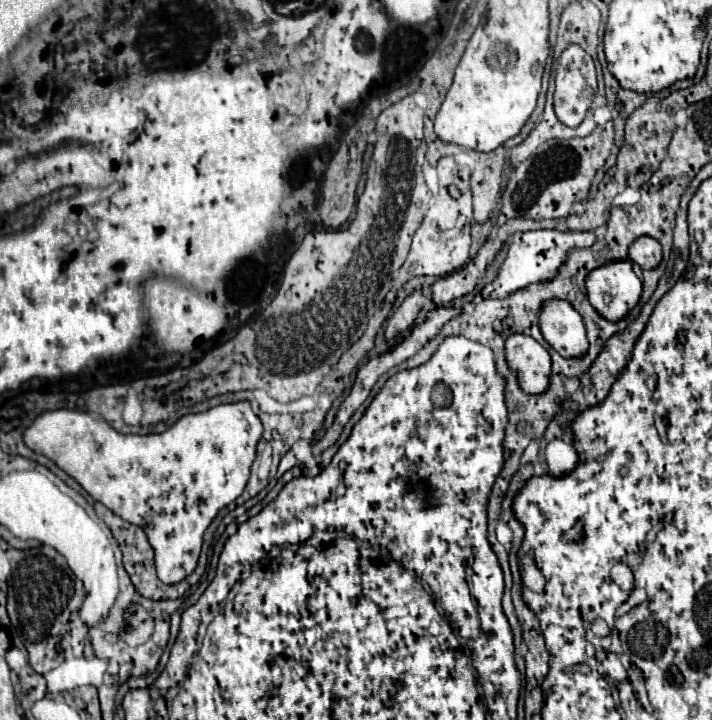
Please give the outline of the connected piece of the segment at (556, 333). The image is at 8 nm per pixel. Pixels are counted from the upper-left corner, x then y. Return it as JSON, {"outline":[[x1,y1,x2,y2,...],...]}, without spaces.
{"outline":[[563,300,545,302,539,324,547,344,565,358,583,358,589,350,587,332,583,320,571,304]]}

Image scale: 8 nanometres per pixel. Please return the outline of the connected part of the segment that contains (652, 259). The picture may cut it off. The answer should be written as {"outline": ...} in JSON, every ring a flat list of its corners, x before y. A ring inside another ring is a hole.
{"outline":[[649,236,637,238,629,248,629,260,639,264,643,270,657,268,661,258,663,258,661,244,655,238,649,238]]}

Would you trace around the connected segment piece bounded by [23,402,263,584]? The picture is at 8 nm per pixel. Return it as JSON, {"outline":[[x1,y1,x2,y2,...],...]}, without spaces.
{"outline":[[249,402,221,404,201,414,187,414,163,434,127,436,115,432,107,422,97,422,89,412,51,410,43,412,23,432,23,442,37,454,53,460,63,472,75,478,85,492,121,518,141,526,155,550,157,576,165,584,179,584,197,568,203,534,221,508,241,496,249,468,255,458,255,446,263,426,253,414]]}

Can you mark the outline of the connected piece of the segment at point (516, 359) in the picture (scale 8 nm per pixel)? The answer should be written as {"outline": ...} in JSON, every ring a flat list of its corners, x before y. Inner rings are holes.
{"outline":[[513,334,505,344,507,362,519,376,519,386,527,394,543,394,551,380,551,356,531,336]]}

